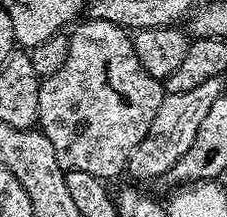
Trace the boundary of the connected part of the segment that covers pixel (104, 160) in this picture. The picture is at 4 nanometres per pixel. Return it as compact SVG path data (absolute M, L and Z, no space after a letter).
M98 18L84 21L78 21L72 27L63 68L59 68L55 76L41 79L37 120L41 133L51 140L55 160L59 160L61 167L66 171L91 172L91 176L110 180L126 173L131 152L135 152L143 136L147 136L151 120L155 120L155 112L159 112L159 104L165 99L166 92L159 79L147 76L143 64L139 64L139 56L135 56L133 40L126 27Z

